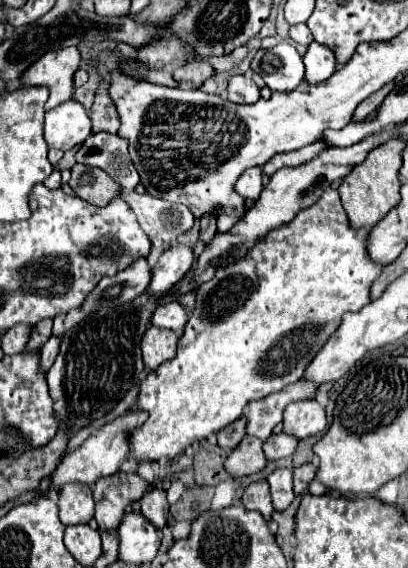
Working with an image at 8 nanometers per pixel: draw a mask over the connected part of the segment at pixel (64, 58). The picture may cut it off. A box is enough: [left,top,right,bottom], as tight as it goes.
[20,46,80,110]

